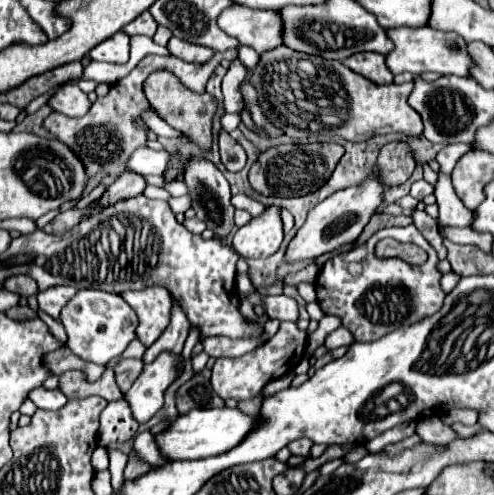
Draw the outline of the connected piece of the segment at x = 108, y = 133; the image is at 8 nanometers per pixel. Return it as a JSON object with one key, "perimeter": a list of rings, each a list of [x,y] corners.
{"perimeter":[[[230,48],[226,52],[216,52],[216,56],[206,62],[206,64],[190,64],[184,60],[178,60],[174,56],[156,56],[156,54],[148,54],[144,56],[134,70],[118,80],[116,84],[110,86],[108,96],[98,98],[92,108],[88,110],[88,114],[80,116],[80,118],[68,118],[62,116],[58,112],[50,114],[44,120],[44,128],[54,134],[58,140],[62,140],[64,144],[70,144],[70,148],[74,148],[74,152],[78,152],[78,156],[82,156],[82,162],[86,164],[88,176],[92,178],[96,172],[104,170],[110,176],[120,176],[126,170],[126,160],[130,158],[130,154],[146,144],[146,126],[140,118],[140,114],[150,108],[144,92],[142,92],[142,82],[146,80],[146,76],[158,68],[166,68],[170,72],[174,72],[184,86],[188,86],[190,90],[196,92],[204,92],[204,86],[208,82],[208,78],[212,76],[214,68],[222,62],[222,60],[236,60],[238,58],[238,48]]]}

